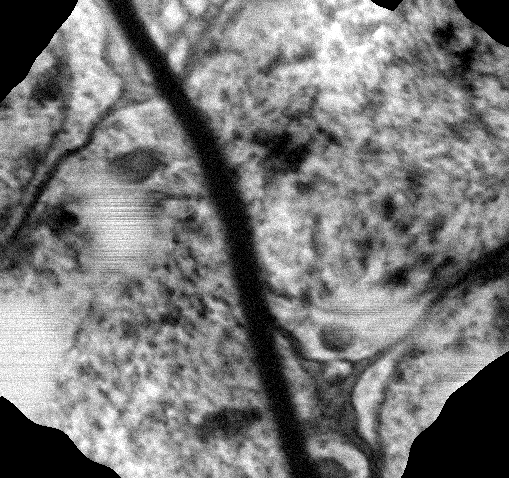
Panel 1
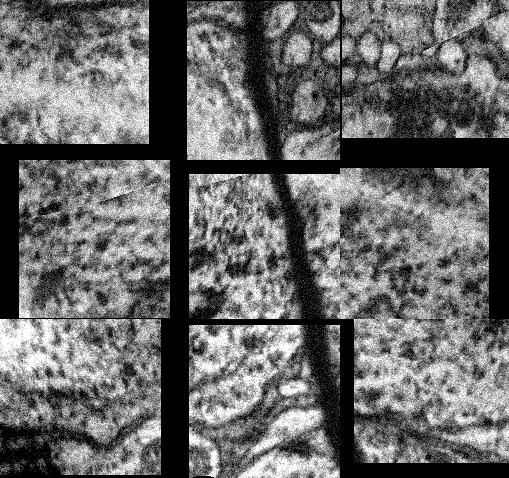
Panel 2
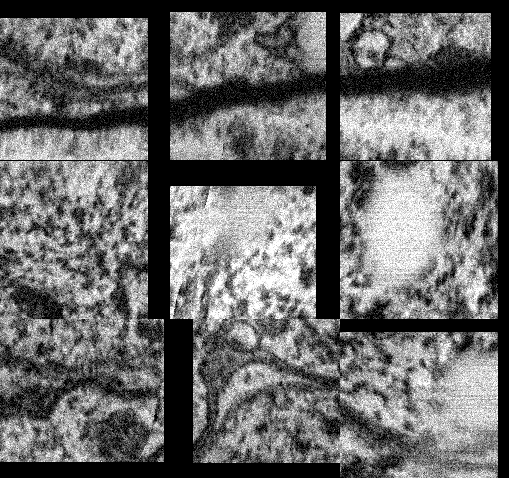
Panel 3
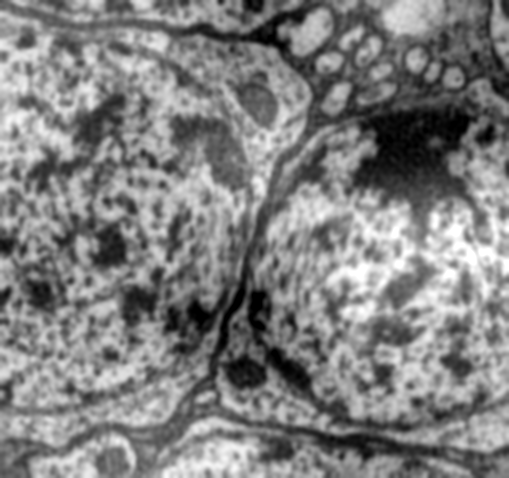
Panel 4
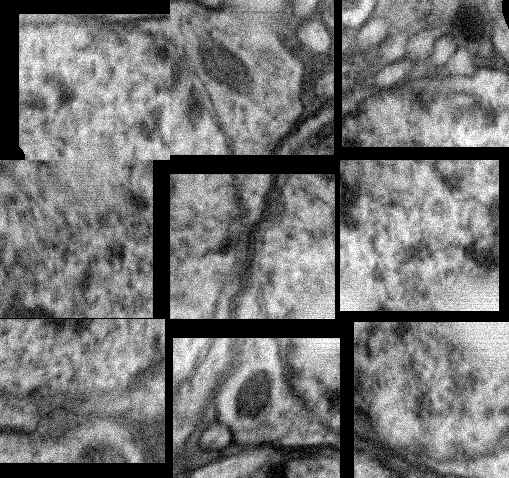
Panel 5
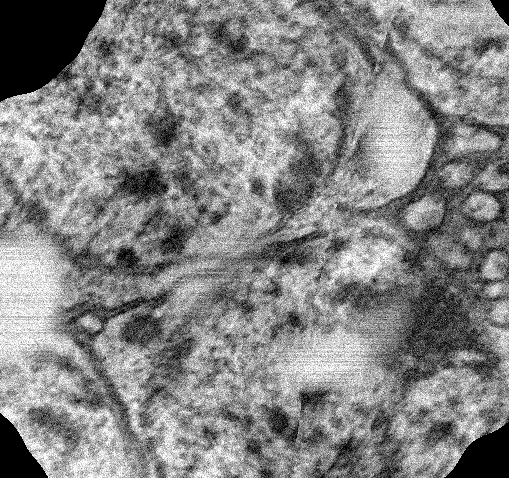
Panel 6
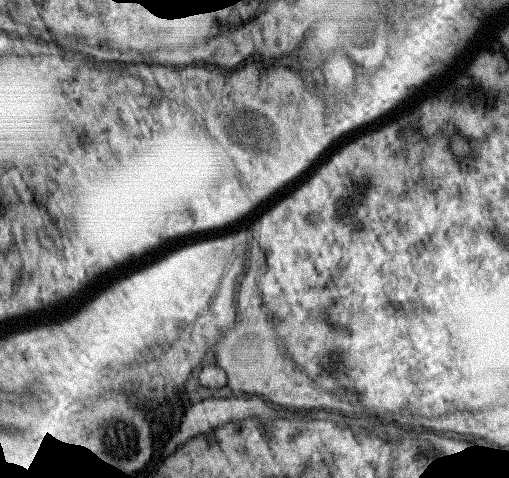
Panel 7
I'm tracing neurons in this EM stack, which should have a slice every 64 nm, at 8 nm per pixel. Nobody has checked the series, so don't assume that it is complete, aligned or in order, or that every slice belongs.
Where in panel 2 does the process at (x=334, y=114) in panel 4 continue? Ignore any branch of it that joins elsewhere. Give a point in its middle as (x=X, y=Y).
(x=310, y=100)

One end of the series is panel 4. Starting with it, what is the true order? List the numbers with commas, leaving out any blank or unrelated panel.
4, 6, 2, 7, 5, 1, 3

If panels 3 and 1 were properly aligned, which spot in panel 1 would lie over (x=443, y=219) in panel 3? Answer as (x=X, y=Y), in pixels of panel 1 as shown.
(x=372, y=105)

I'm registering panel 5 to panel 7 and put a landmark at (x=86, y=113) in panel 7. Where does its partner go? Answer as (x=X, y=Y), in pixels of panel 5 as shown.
(x=96, y=83)

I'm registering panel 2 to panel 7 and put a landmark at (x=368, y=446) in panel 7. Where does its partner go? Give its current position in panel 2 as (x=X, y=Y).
(x=385, y=449)

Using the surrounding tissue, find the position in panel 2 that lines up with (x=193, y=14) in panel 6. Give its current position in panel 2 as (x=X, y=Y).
(x=15, y=109)

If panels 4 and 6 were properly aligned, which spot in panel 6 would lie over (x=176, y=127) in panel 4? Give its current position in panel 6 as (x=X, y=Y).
(x=292, y=127)

